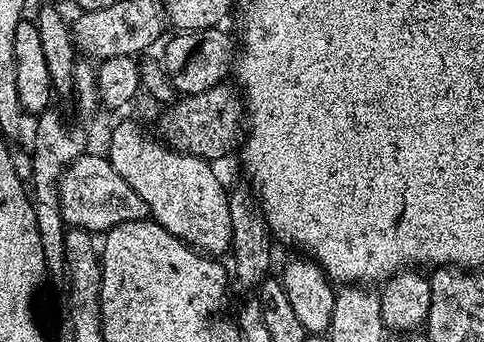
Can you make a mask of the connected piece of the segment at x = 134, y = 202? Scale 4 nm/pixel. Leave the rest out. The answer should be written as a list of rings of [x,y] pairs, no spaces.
[[[81,153],[64,170],[64,176],[60,179],[59,195],[61,216],[72,229],[107,233],[123,223],[149,218],[146,201],[142,201],[142,197],[134,193],[134,185],[129,185],[103,154]]]

